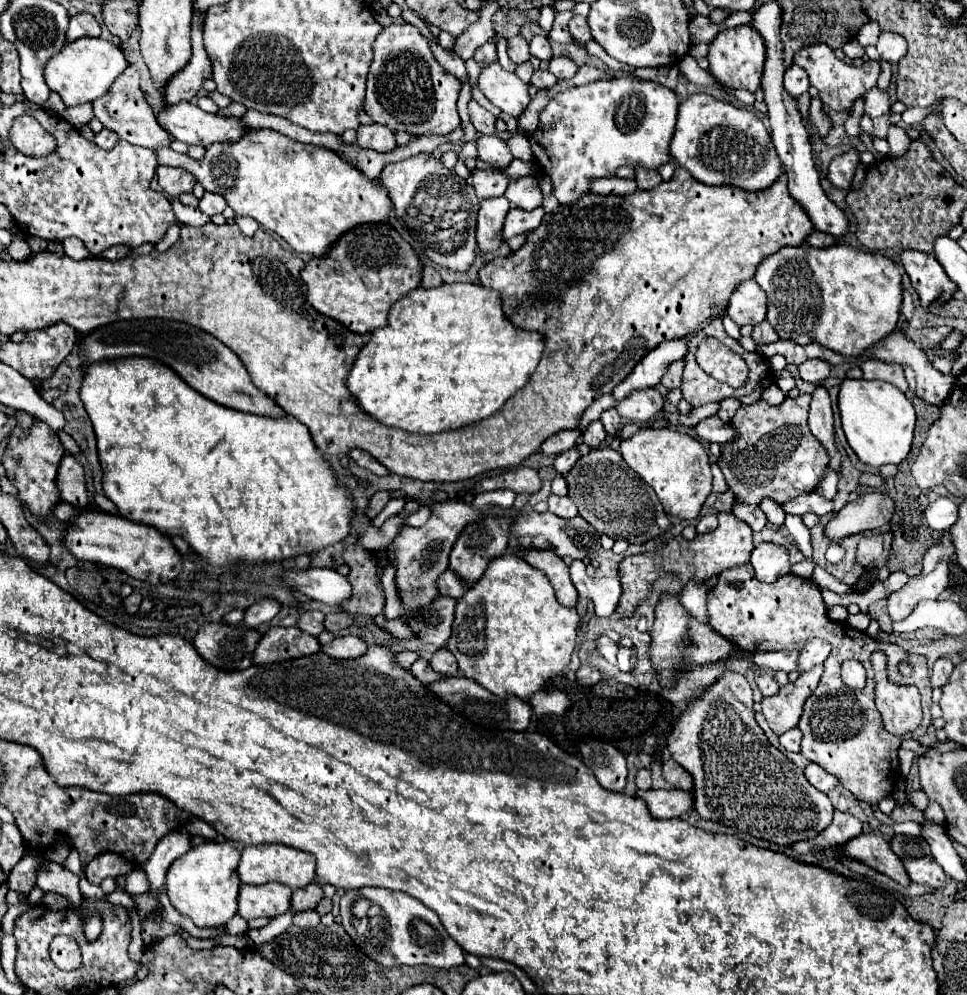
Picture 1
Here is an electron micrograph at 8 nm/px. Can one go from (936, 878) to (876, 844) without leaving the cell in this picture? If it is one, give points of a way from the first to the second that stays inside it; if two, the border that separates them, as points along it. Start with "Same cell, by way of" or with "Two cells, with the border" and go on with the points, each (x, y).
Two cells, with the border (889, 839), (893, 852), (901, 859), (901, 862), (903, 863), (903, 866), (905, 866), (912, 883)

